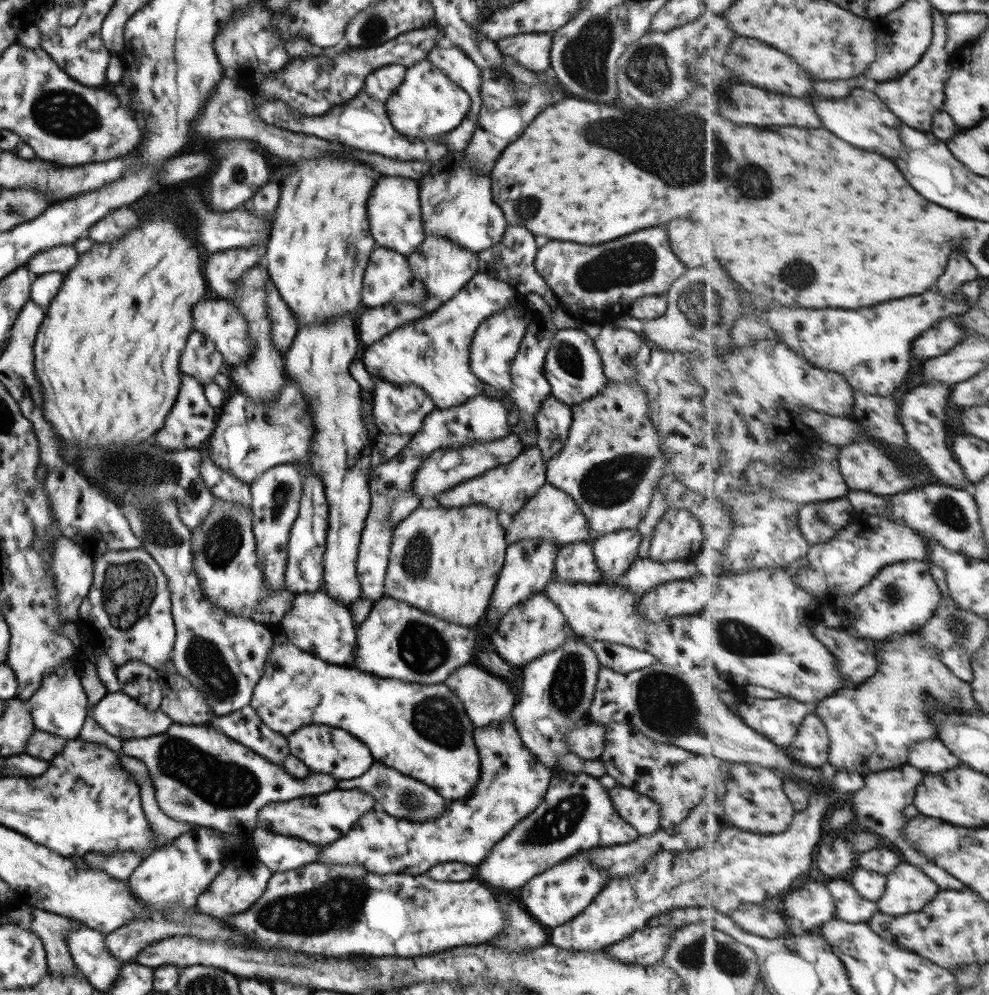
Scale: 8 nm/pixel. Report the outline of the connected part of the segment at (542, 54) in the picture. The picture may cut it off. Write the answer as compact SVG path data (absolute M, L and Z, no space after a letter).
M532 32L506 36L497 41L500 52L516 59L526 68L535 73L544 72L550 66L550 48L552 34L546 32Z

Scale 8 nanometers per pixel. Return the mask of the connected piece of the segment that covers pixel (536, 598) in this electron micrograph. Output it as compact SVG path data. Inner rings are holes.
M542 592L533 594L524 602L514 605L506 613L492 634L492 642L495 652L506 662L522 666L547 652L562 647L566 639L574 634L564 613Z

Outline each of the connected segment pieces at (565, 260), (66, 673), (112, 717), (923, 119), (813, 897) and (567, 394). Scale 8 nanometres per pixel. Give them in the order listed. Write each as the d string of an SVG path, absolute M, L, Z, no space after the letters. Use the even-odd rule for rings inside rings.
M648 228L602 246L582 246L576 242L552 240L541 246L535 256L534 266L541 273L546 284L558 298L559 308L579 323L611 324L629 312L631 303L638 298L651 295L664 295L672 282L684 274L686 268L672 252L668 234L662 228Z
M72 662L64 664L64 666L58 666L56 672L48 674L42 680L40 688L27 701L31 708L31 717L36 729L50 734L54 733L68 740L78 738L88 714L86 691L83 689L75 667Z
M120 691L108 692L91 710L94 720L121 740L156 736L175 723L160 708L148 711L144 705Z
M935 8L934 42L916 67L909 70L900 79L873 86L874 91L880 95L881 100L888 104L906 124L924 132L933 132L936 114L940 110L944 110L944 106L946 106L946 86L948 86L950 76L952 77L952 67L948 64L948 59L953 54L949 49L950 28L948 28L948 16L949 14Z
M812 882L790 893L782 913L791 927L803 927L809 932L822 928L837 918L838 906L826 884Z
M560 329L552 338L550 347L544 363L544 376L551 386L551 395L558 397L558 400L568 406L575 406L592 397L598 396L606 388L610 381L603 371L603 364L598 349L594 346L594 341L586 331L582 329Z

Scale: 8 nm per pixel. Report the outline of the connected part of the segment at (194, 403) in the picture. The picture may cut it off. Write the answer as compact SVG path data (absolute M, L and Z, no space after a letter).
M181 373L180 392L174 406L170 409L170 413L168 413L164 427L158 432L158 440L156 440L157 449L198 449L200 445L206 444L206 441L215 430L218 411L208 403L204 395L204 388L205 385L200 383L198 379Z

